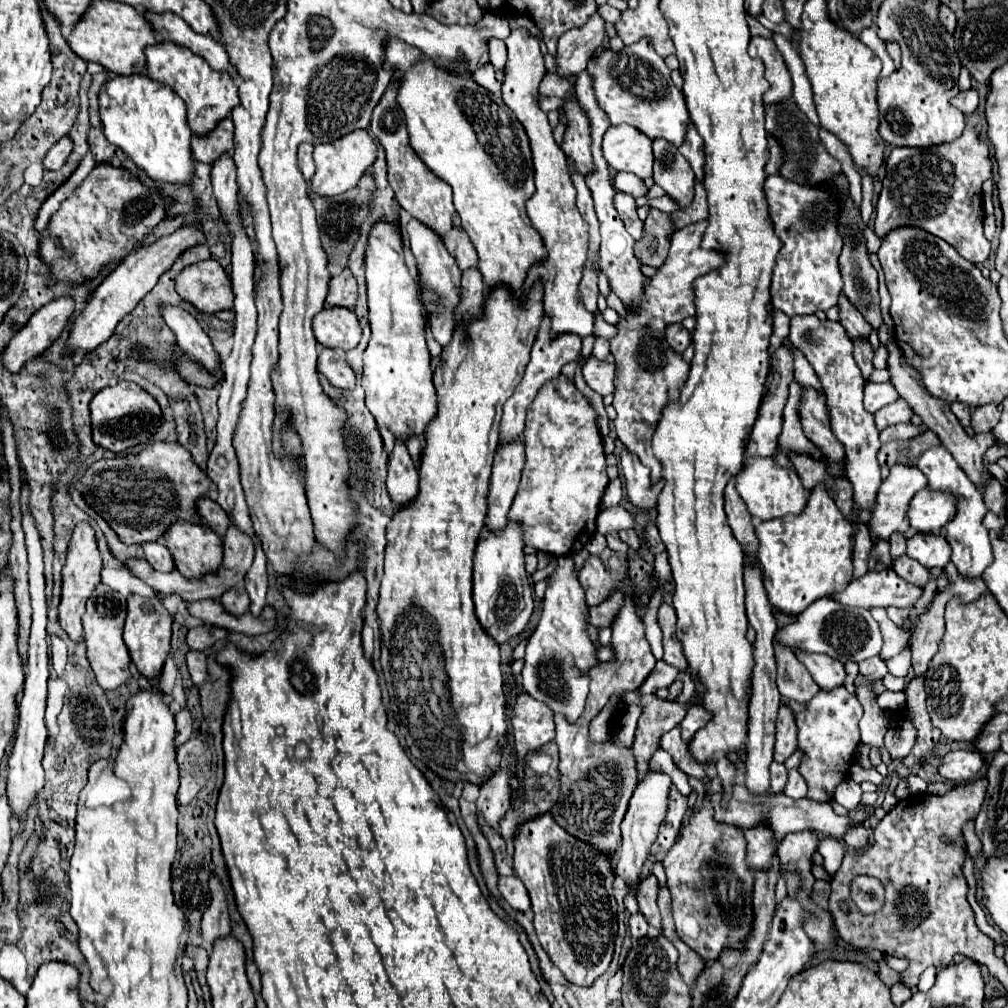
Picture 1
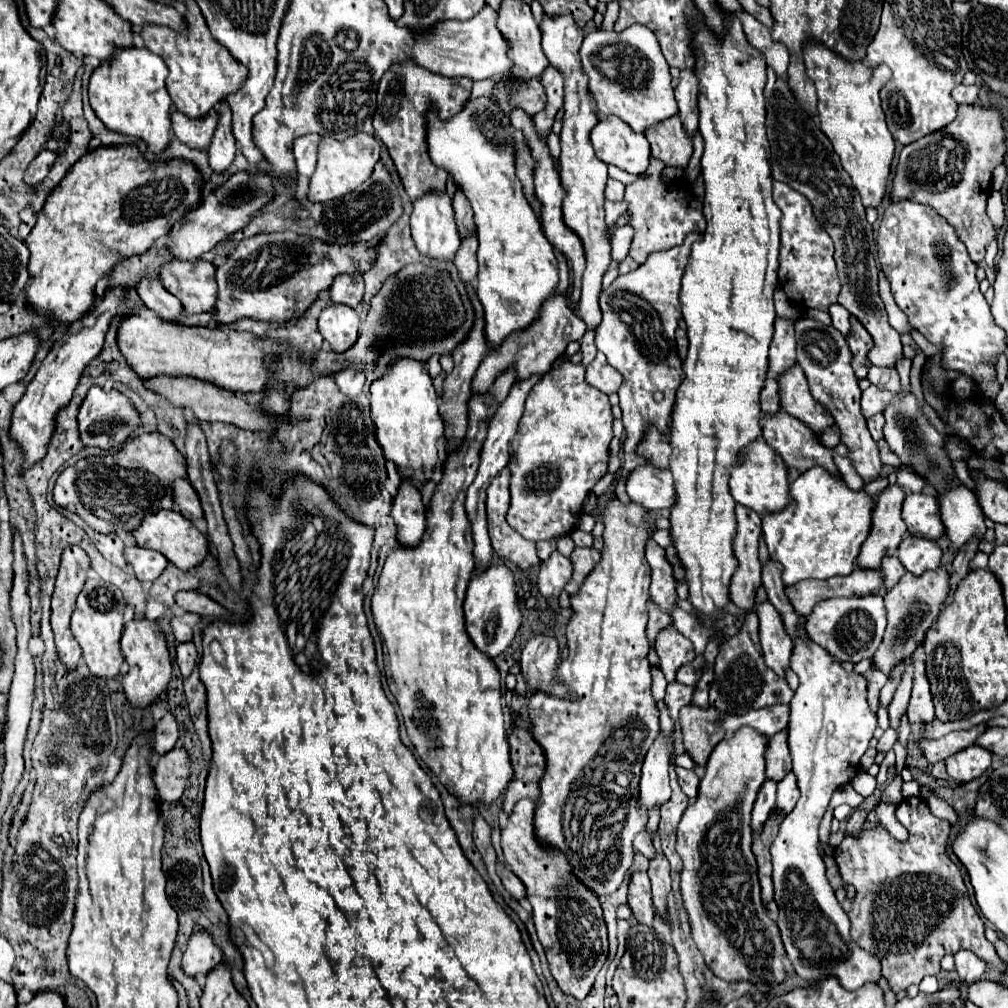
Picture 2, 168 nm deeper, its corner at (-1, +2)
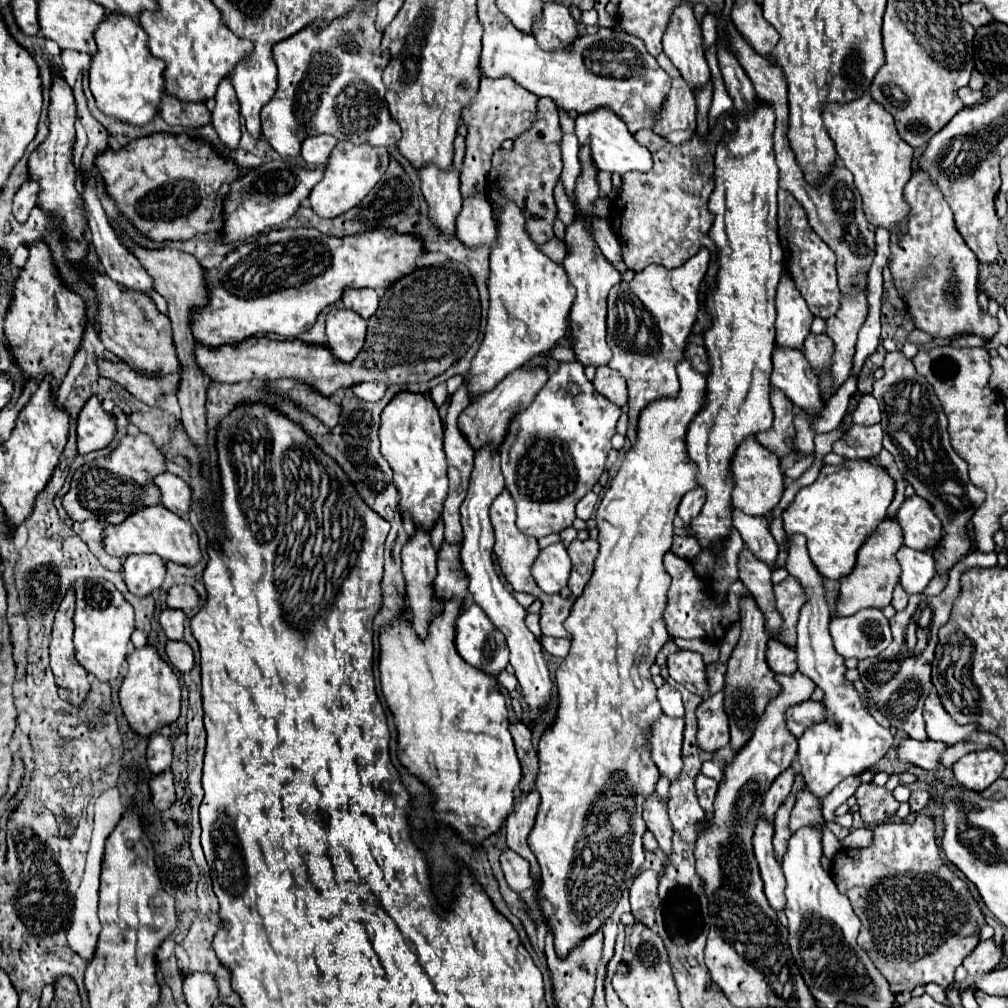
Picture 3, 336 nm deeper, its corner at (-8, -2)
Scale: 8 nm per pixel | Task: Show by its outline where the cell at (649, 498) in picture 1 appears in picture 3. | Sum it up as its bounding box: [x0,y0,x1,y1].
[677,486,705,536]

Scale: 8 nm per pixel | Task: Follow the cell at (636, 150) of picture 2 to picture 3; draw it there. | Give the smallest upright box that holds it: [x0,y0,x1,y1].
[575,106,653,174]

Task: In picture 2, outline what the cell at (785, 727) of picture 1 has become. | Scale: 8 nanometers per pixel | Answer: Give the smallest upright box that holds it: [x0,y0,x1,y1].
[766,730,792,782]

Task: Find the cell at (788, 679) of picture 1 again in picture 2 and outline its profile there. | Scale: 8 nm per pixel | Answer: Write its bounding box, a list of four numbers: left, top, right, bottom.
[758,600,794,678]

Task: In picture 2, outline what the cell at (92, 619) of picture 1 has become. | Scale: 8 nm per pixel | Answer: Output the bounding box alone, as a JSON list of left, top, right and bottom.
[72,578,124,678]

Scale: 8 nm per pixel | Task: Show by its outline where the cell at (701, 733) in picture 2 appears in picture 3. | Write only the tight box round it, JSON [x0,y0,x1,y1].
[697,692,729,752]

